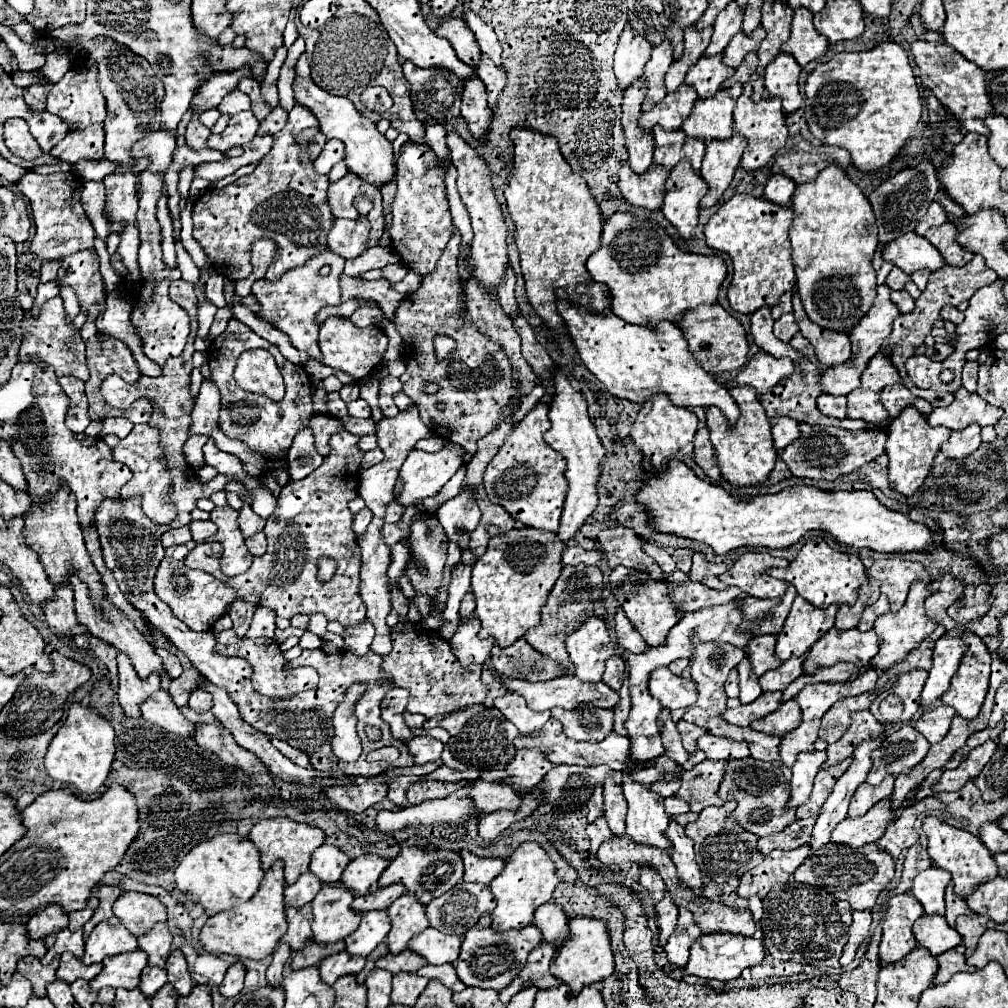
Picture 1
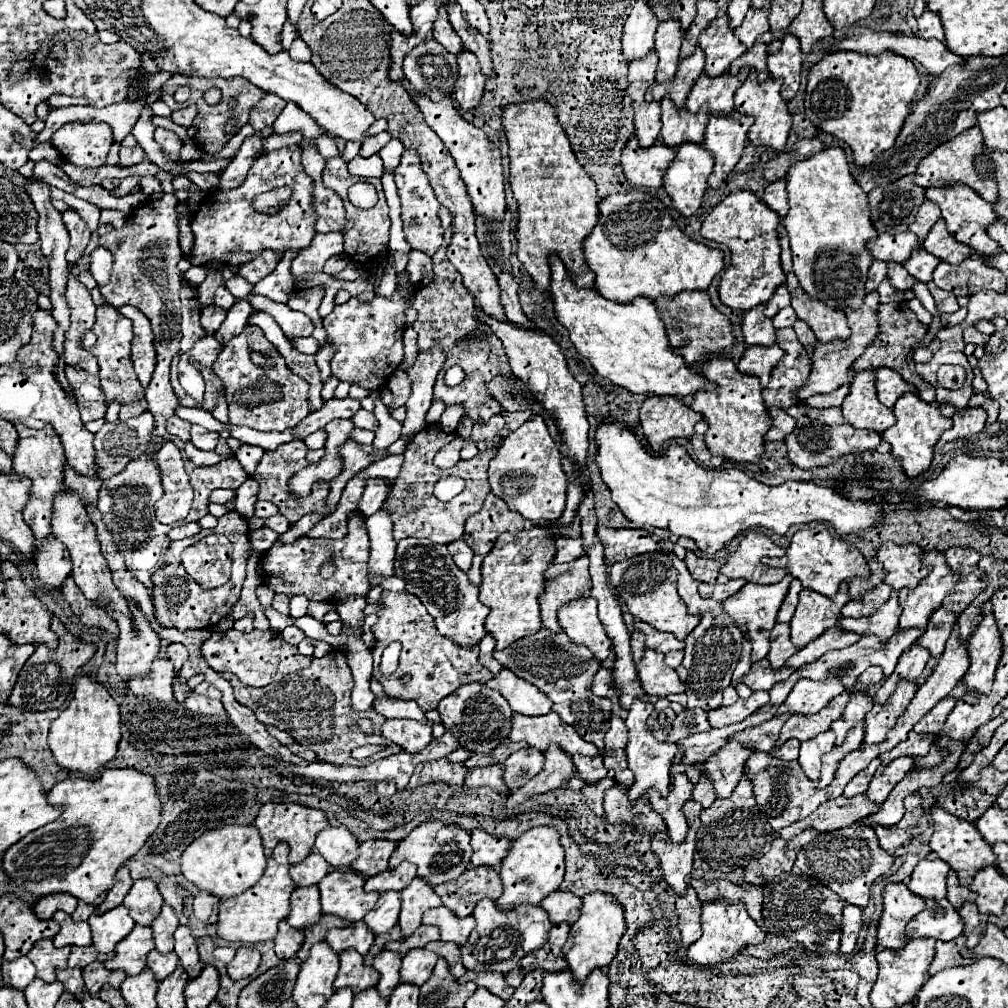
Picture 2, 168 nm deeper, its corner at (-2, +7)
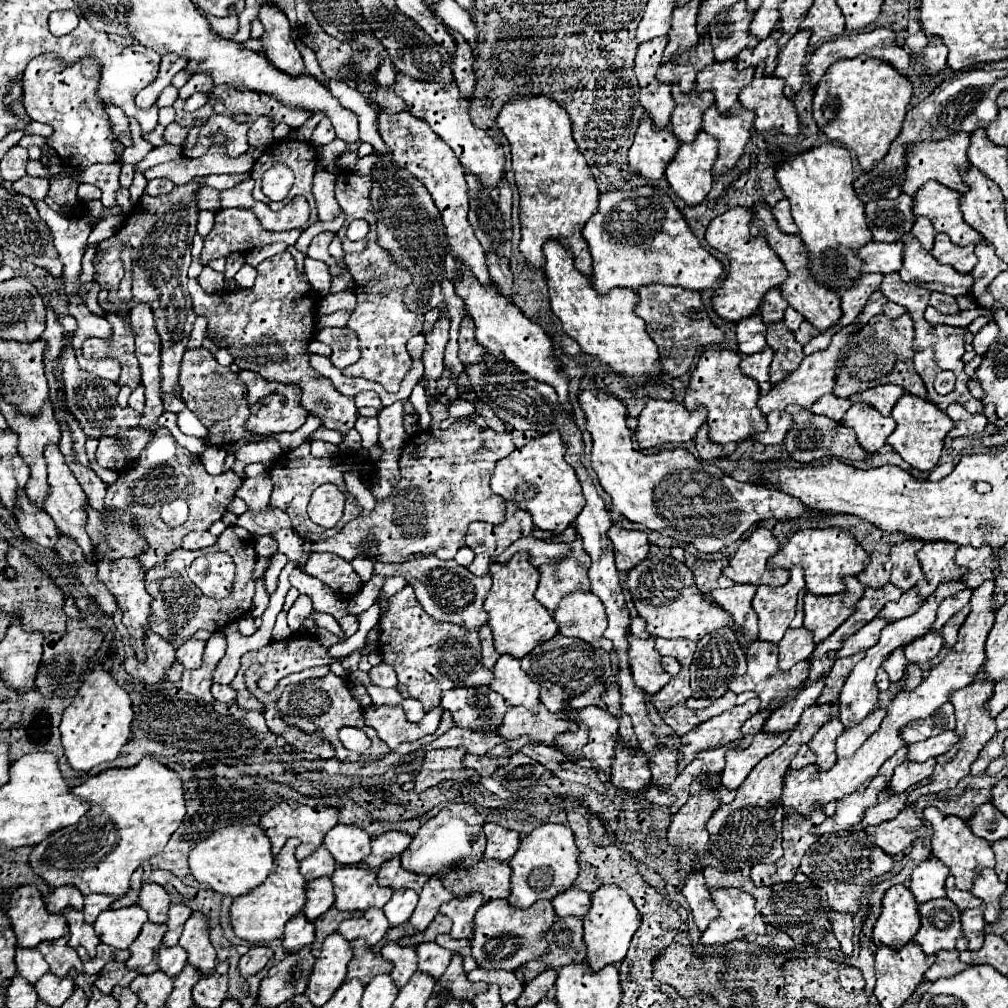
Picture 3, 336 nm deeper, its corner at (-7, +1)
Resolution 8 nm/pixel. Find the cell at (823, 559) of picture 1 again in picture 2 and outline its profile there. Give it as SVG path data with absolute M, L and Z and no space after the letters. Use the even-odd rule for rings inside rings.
M813 525L813 527L799 529L793 535L791 545L789 545L789 549L783 557L779 557L779 559L765 557L763 563L771 565L771 567L787 569L793 577L797 577L801 581L803 587L819 591L825 597L833 597L843 581L851 581L855 577L867 579L871 575L869 567L867 567L867 561L859 553L859 549L853 543L843 541L837 535L831 535L825 525Z

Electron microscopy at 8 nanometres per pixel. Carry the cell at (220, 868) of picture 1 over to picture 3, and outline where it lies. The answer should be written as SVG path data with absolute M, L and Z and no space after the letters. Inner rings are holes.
M228 825L218 831L214 831L210 837L200 841L192 851L190 851L190 871L196 877L200 885L210 887L216 893L230 895L230 897L240 897L268 877L272 871L272 851L270 851L270 839L264 833L260 825Z

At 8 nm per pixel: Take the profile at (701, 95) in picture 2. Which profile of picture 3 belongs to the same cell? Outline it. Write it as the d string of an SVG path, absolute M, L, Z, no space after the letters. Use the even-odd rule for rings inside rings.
M734 61L712 63L704 67L696 77L696 89L712 91L720 111L728 111L732 105L736 105L742 87L742 73L736 69Z

